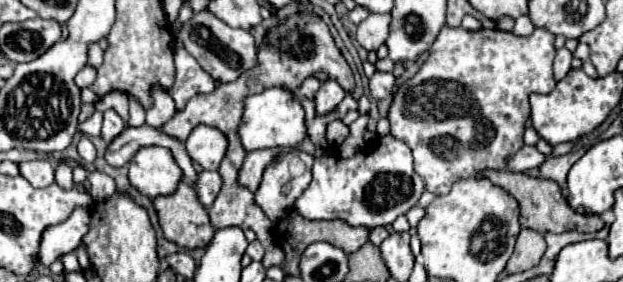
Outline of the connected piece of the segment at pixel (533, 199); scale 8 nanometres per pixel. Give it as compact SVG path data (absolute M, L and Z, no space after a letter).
M482 171L482 175L478 177L486 177L490 179L494 185L506 189L520 205L520 225L526 227L526 229L534 229L538 233L564 233L564 231L582 231L582 233L594 233L594 231L600 231L604 227L604 221L600 219L600 215L582 215L582 213L576 213L568 201L564 199L562 195L562 189L556 181L548 181L548 179L540 179L540 177L530 177L526 173L512 173L512 171Z

